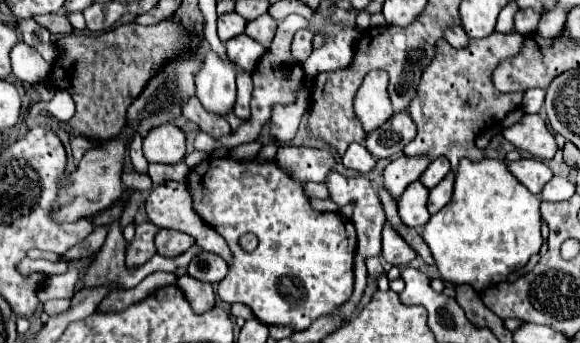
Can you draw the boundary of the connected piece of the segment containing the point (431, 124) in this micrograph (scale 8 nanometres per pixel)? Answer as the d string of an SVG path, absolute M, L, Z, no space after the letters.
M491 33L483 39L471 39L469 47L453 49L447 41L439 43L439 51L431 65L423 71L417 97L409 105L409 115L417 125L417 137L405 147L407 157L437 159L445 155L451 161L451 169L459 167L461 159L481 161L483 153L475 147L475 137L487 127L497 125L509 111L521 105L523 91L501 93L493 85L495 67L521 51L523 35Z

